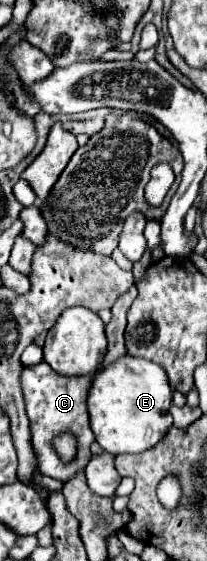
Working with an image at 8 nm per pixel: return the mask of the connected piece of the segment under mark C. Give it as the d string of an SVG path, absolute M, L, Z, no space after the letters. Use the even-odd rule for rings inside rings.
M45 362L33 368L23 368L23 374L21 374L23 394L25 394L25 404L27 404L27 416L31 422L33 448L39 458L41 474L47 474L55 480L65 482L71 476L75 476L75 472L87 466L87 460L91 458L89 446L95 440L89 426L89 412L87 412L87 394L89 394L91 378L93 376L61 376L53 372L53 368L47 366ZM59 432L71 432L77 438L79 450L75 454L75 460L71 460L71 464L61 462L59 456L55 456L55 448L51 448L51 436L59 436Z

